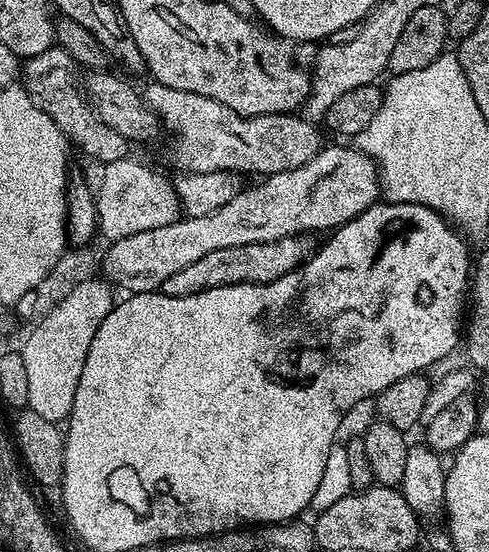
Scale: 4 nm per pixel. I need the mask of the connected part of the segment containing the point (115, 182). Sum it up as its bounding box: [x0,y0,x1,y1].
[96,159,180,242]

